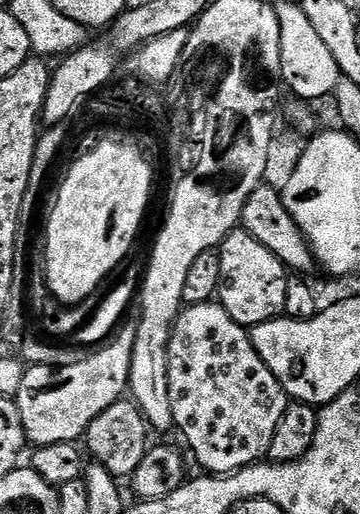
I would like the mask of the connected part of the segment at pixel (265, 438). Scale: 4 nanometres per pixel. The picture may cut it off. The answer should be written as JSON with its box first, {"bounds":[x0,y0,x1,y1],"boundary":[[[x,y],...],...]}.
{"bounds":[168,300,288,474],"boundary":[[[217,300],[186,306],[178,314],[176,324],[172,328],[172,340],[168,344],[168,400],[172,404],[172,416],[177,433],[182,433],[182,438],[190,445],[195,460],[203,466],[201,469],[207,474],[231,474],[240,468],[248,468],[263,461],[272,448],[272,436],[276,436],[276,424],[280,424],[280,416],[284,416],[288,405],[286,389],[280,384],[280,380],[276,380],[276,376],[272,376],[268,364],[264,364],[264,360],[260,360],[260,352],[256,352],[250,339],[250,330],[236,324],[236,320],[232,320],[232,316],[228,316],[226,309]]]}

